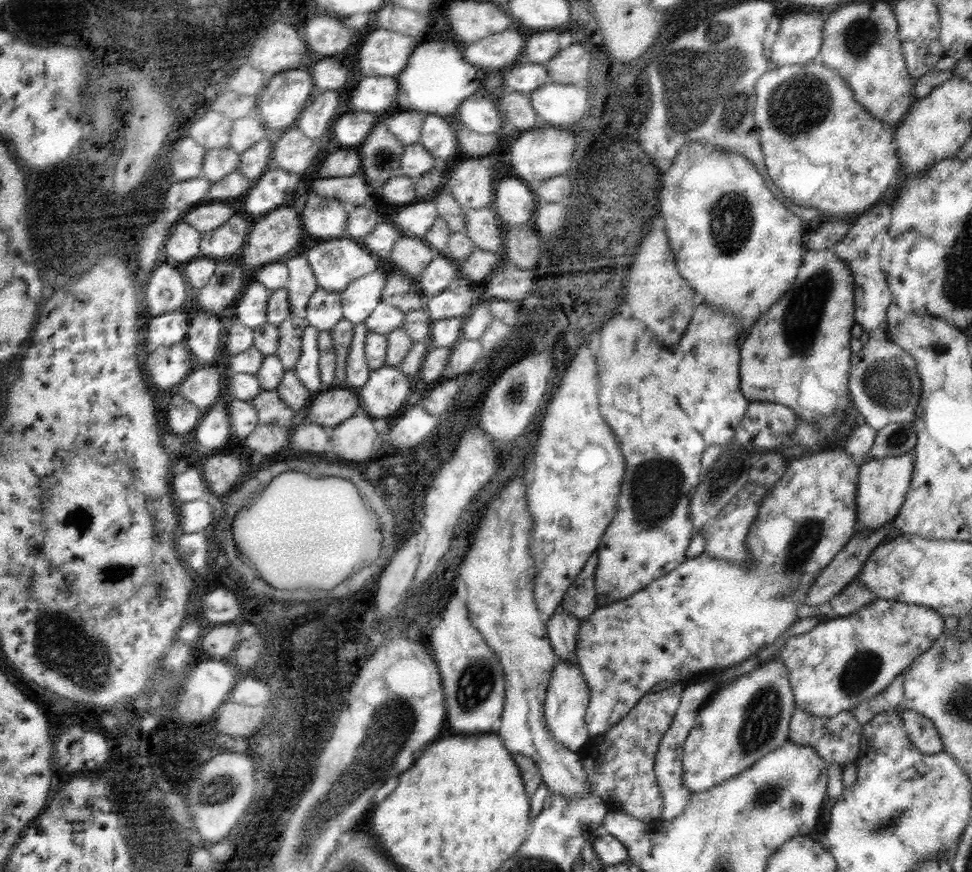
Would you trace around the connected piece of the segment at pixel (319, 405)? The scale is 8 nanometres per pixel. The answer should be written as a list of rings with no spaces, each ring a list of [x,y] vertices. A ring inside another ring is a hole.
[[[332,388],[314,394],[307,405],[306,421],[328,430],[361,411],[359,397],[353,389]]]

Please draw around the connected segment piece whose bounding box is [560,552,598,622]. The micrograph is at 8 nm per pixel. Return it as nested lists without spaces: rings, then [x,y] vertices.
[[[594,552],[588,558],[584,569],[568,588],[561,602],[560,608],[564,609],[566,613],[570,613],[572,617],[576,617],[580,622],[598,608],[596,602],[596,568],[598,568],[598,552]]]

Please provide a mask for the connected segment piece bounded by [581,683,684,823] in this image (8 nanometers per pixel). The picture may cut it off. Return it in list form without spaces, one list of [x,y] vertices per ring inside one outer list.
[[[677,683],[653,695],[646,693],[623,719],[620,719],[601,736],[589,737],[587,744],[581,748],[581,759],[591,790],[593,794],[607,802],[610,811],[629,814],[640,822],[646,823],[661,818],[663,798],[654,772],[655,754],[662,735],[672,724],[683,690],[684,685]]]

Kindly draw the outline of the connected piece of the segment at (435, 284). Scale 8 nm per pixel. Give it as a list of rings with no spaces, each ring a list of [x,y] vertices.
[[[440,254],[430,261],[424,272],[414,281],[423,290],[425,298],[440,294],[458,274],[454,261]]]

